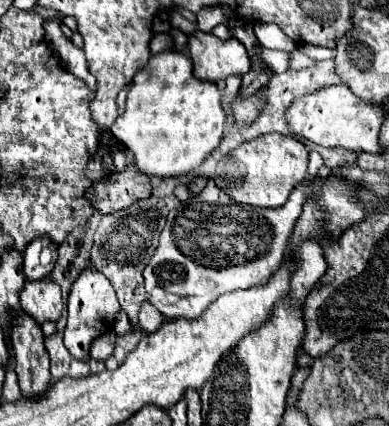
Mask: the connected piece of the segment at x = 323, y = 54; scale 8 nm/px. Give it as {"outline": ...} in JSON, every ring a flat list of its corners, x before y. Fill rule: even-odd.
{"outline":[[304,44,302,47,299,47,299,49,309,58,316,61,333,59,335,57,335,50,325,47,318,47,312,44]]}

